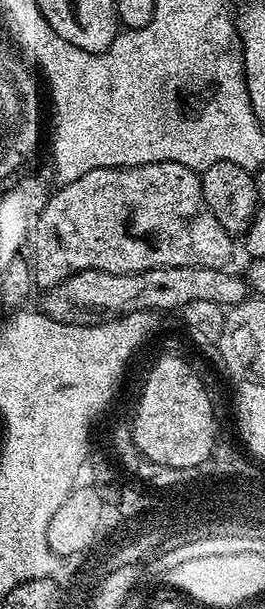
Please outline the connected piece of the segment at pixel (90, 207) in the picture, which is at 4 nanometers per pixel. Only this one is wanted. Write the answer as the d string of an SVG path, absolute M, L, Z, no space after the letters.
M159 160L152 164L138 164L134 168L88 170L88 174L80 174L76 182L68 182L57 190L59 192L49 193L42 213L33 217L28 232L28 259L33 269L33 283L39 289L54 288L72 274L84 270L128 274L168 266L226 268L234 256L231 233L216 222L212 210L208 210L204 202L201 175L176 160Z

